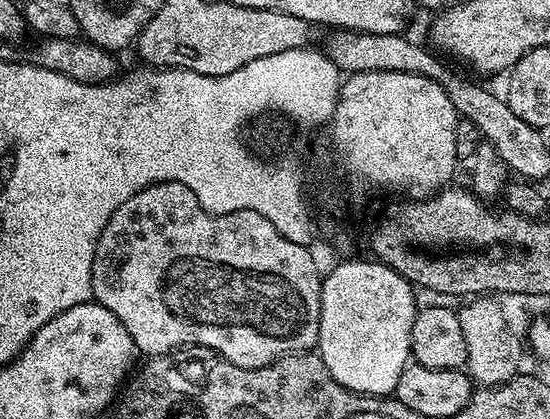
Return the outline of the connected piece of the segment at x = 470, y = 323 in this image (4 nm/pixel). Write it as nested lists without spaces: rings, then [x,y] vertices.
[[[477,295],[474,296],[472,299],[466,300],[464,302],[465,306],[460,306],[460,308],[457,309],[457,318],[459,319],[459,327],[463,327],[463,339],[467,339],[467,359],[465,360],[465,369],[467,370],[470,377],[473,378],[474,382],[478,386],[481,387],[488,387],[490,385],[502,385],[504,381],[509,381],[512,379],[512,377],[518,376],[519,370],[522,368],[521,365],[521,345],[523,349],[523,341],[521,338],[521,341],[519,338],[517,338],[517,333],[515,330],[513,330],[513,325],[511,322],[509,322],[509,317],[507,314],[505,314],[505,309],[503,306],[500,305],[500,300],[494,299],[492,296],[489,295]]]

